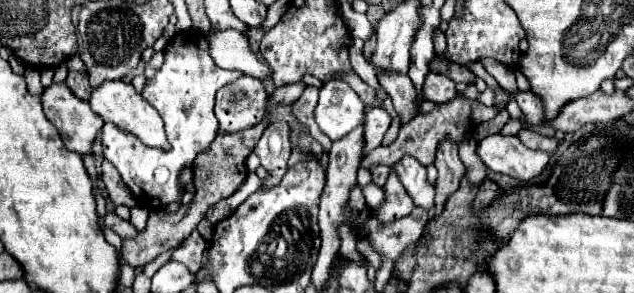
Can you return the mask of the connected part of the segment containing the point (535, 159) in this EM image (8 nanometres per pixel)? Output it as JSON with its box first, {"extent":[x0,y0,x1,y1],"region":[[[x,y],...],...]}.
{"extent":[477,134,552,182],"region":[[[489,134],[479,142],[477,156],[489,170],[507,174],[519,182],[529,182],[529,178],[535,178],[535,174],[545,170],[545,158],[552,155],[523,146],[517,136]]]}

